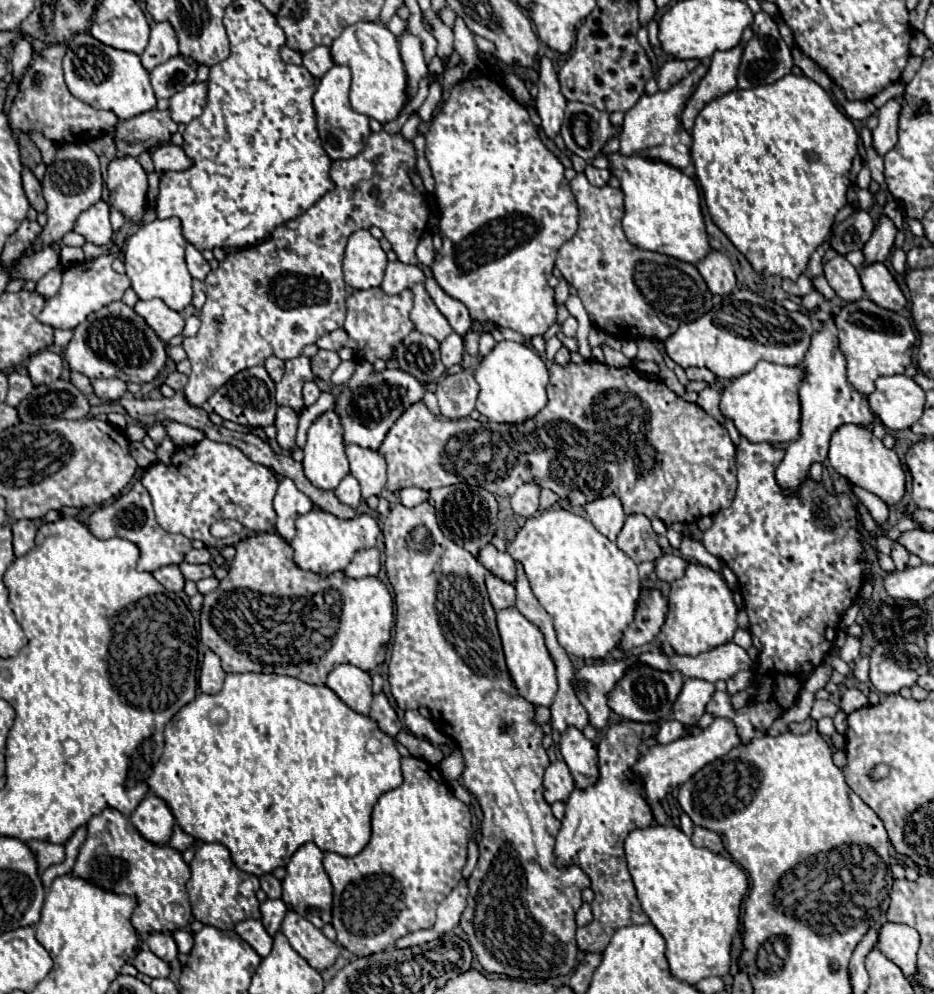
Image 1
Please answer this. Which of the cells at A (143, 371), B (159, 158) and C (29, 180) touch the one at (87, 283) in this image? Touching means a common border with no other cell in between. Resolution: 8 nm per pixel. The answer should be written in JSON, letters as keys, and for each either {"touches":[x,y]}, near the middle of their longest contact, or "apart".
{"A":{"touches":[95,311]},"B":"apart","C":"apart"}

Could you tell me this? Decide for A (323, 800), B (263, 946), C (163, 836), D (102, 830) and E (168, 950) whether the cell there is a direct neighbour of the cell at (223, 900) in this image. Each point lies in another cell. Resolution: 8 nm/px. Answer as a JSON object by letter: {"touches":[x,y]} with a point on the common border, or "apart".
{"A":{"touches":[230,857]},"B":{"touches":[245,919]},"C":"apart","D":{"touches":[187,892]},"E":"apart"}

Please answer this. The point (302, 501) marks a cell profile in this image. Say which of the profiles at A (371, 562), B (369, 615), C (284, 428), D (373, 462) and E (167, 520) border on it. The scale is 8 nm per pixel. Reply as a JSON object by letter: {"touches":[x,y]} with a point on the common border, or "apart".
{"A":"apart","B":{"touches":[282,536]},"C":"apart","D":"apart","E":{"touches":[273,507]}}

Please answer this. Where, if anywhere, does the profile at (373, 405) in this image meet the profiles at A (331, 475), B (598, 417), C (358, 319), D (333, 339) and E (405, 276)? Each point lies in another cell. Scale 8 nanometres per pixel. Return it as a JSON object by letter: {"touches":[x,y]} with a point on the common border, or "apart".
{"A":{"touches":[340,425]},"B":{"touches":[394,423]},"C":{"touches":[366,359]},"D":"apart","E":"apart"}

